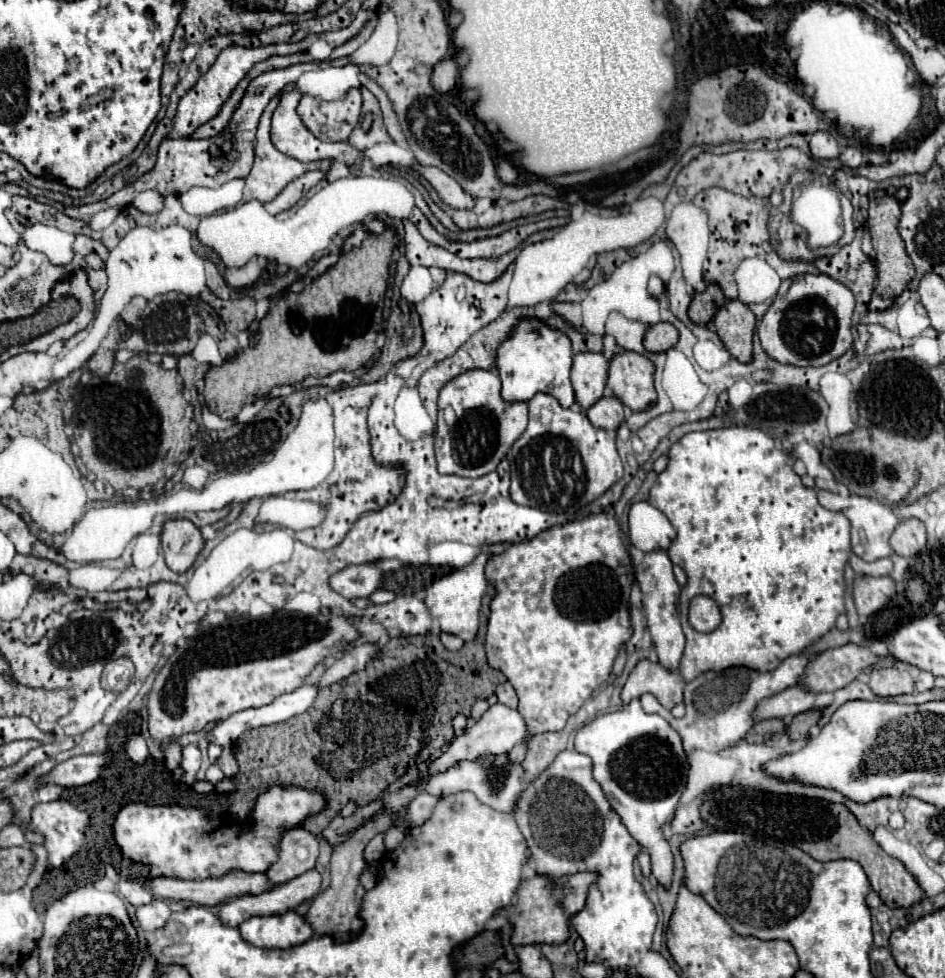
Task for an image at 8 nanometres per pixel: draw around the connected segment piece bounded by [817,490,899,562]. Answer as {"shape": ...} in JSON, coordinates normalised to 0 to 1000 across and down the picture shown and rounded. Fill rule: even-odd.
{"shape":[[[867,501],[865,509],[867,509],[867,515],[871,519],[892,524],[898,530],[898,534],[901,534],[901,558],[909,571],[913,571],[915,575],[924,575],[924,573],[930,573],[930,571],[945,566],[945,562],[941,558],[941,548],[947,542],[947,538],[951,536],[951,528],[945,526],[943,517],[932,515],[930,511],[924,511],[924,509],[905,507],[905,505],[892,509],[892,507],[875,503],[875,501]]]}

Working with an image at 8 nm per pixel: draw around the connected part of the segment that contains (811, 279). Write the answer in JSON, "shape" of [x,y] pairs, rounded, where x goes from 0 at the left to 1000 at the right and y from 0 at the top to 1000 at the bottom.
{"shape":[[[846,280],[829,286],[826,294],[803,331],[803,348],[810,360],[829,372],[871,374],[892,364],[903,354],[901,323],[903,299],[873,280]]]}

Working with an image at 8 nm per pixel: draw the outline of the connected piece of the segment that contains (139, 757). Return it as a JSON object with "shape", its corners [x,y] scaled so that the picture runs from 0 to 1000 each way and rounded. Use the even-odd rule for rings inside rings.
{"shape":[[[141,753],[137,759],[134,759],[134,771],[141,779],[149,781],[156,777],[158,773],[158,765],[156,765],[156,759],[151,753]]]}

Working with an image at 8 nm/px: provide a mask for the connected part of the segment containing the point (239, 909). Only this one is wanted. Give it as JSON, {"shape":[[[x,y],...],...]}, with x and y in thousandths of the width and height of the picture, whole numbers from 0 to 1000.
{"shape":[[[327,890],[302,904],[293,904],[289,906],[287,910],[283,912],[276,912],[276,914],[257,914],[257,916],[251,916],[242,922],[236,922],[232,926],[232,941],[234,945],[238,947],[253,947],[255,943],[259,943],[259,939],[266,939],[266,937],[280,937],[280,935],[302,935],[302,930],[310,930],[314,928],[321,920],[325,918],[331,918],[335,914],[340,906],[340,896],[335,890]]]}

